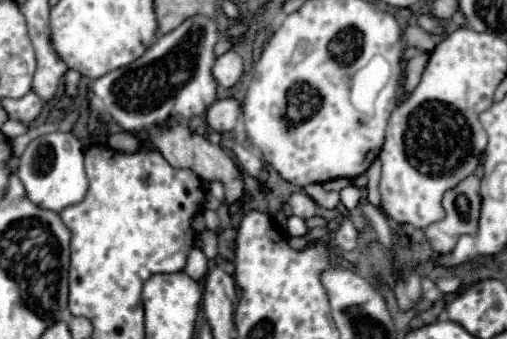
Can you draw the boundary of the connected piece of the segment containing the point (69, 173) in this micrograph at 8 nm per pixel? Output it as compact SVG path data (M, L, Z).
M53 131L33 139L19 159L19 177L25 185L27 197L43 209L61 211L79 203L87 193L87 175L83 169L83 145L73 133Z

